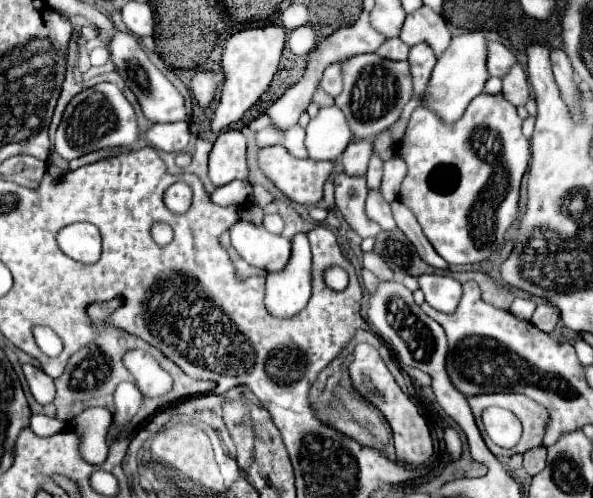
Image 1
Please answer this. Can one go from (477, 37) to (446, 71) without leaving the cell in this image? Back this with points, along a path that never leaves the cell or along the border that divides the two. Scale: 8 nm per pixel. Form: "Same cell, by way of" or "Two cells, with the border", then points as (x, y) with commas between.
Same cell, by way of (463, 54)

